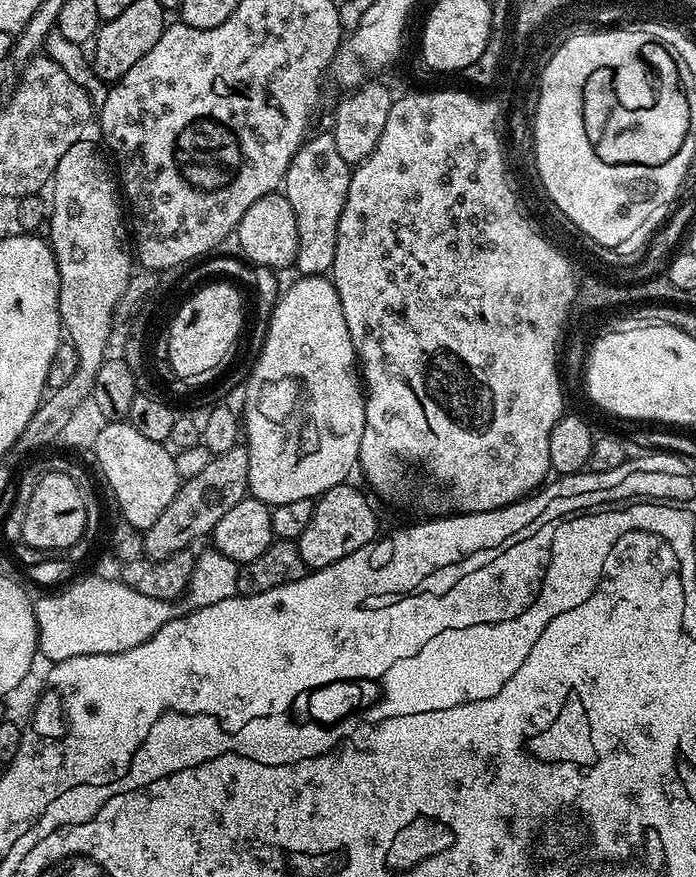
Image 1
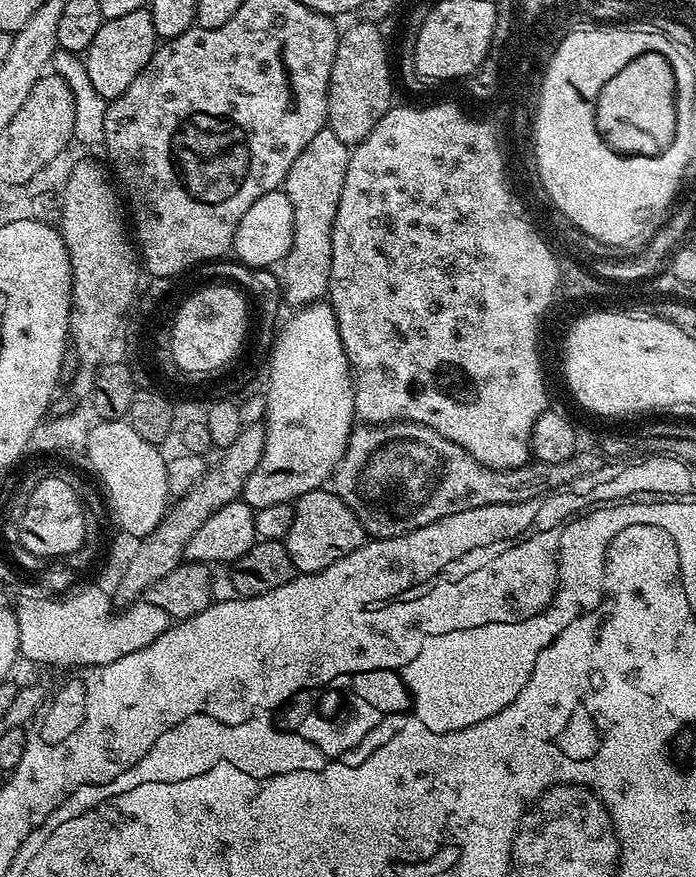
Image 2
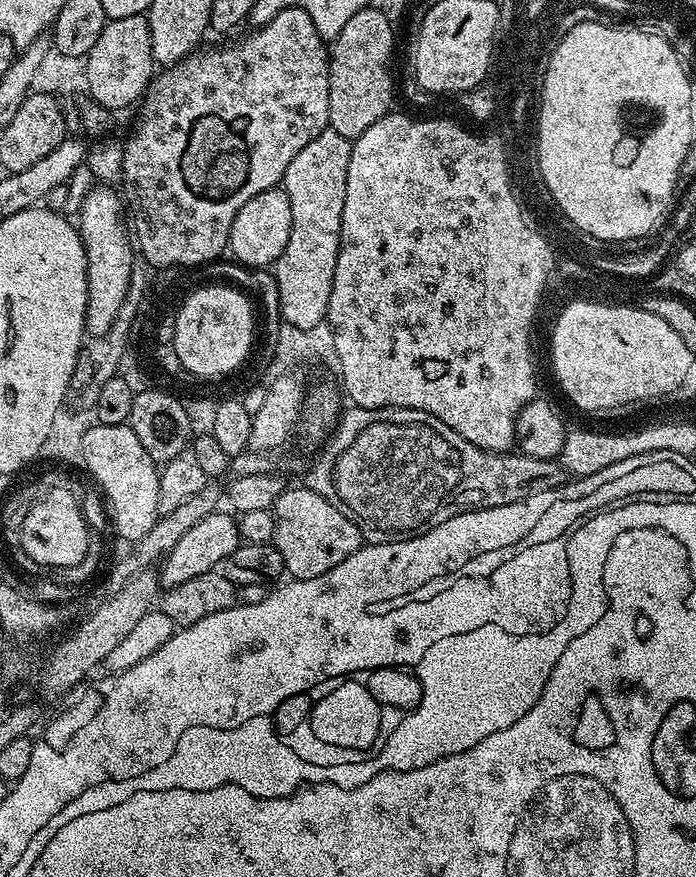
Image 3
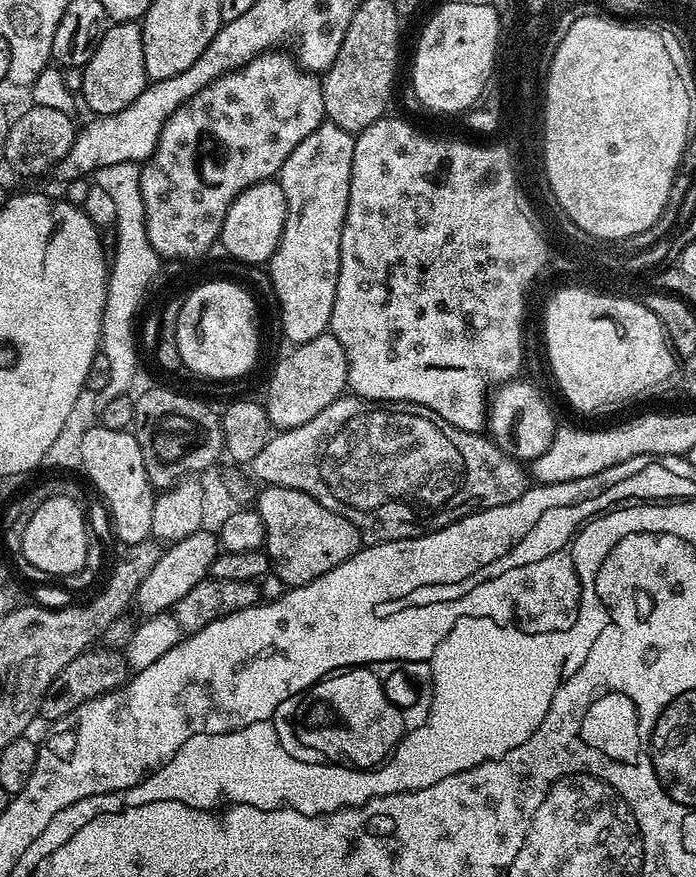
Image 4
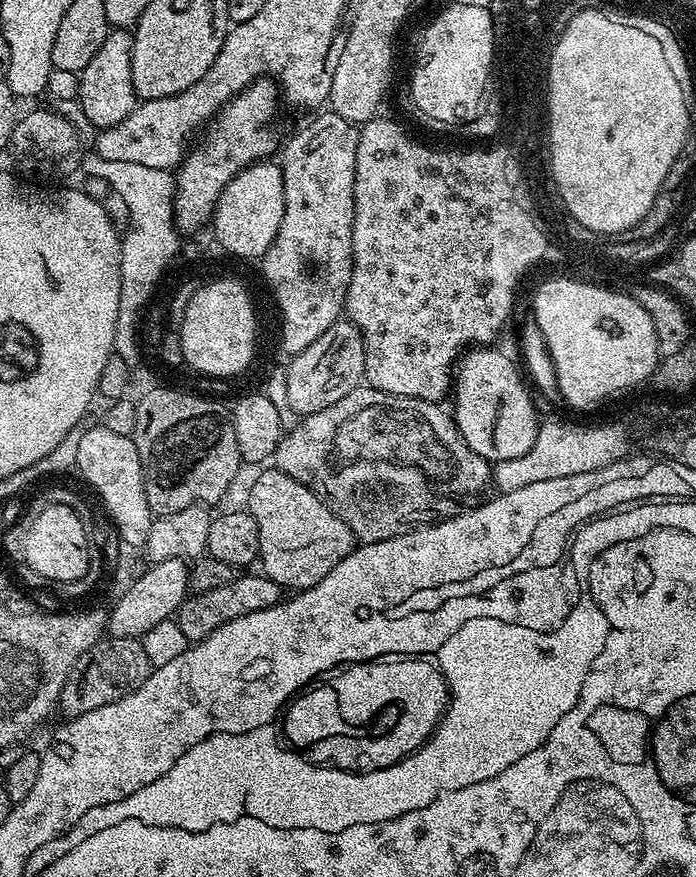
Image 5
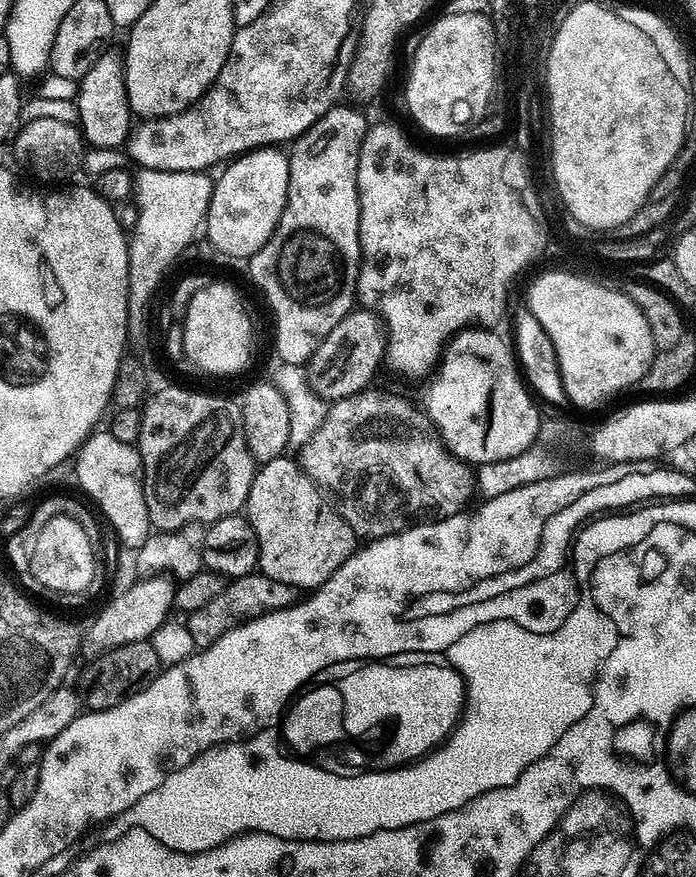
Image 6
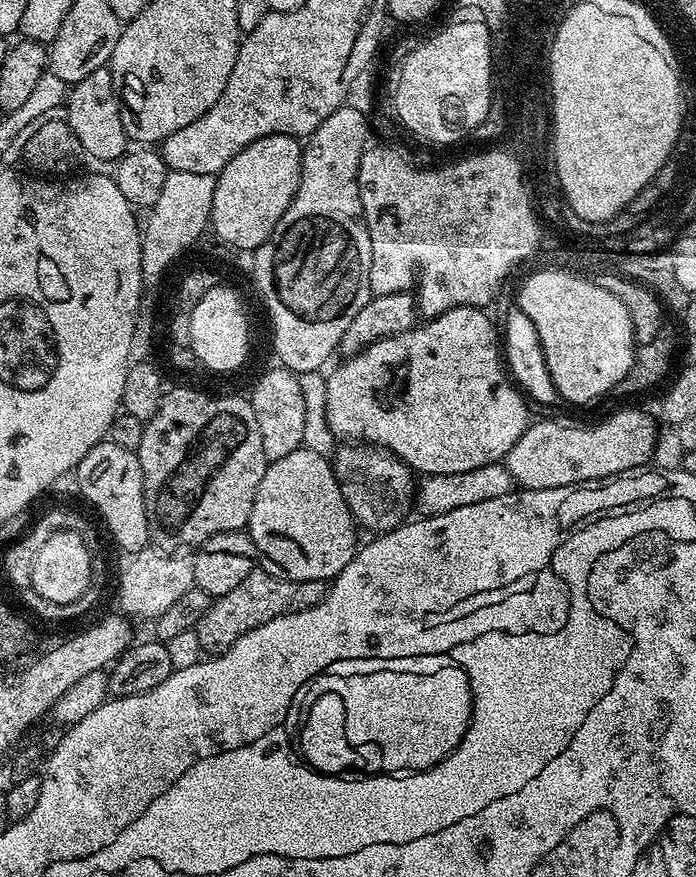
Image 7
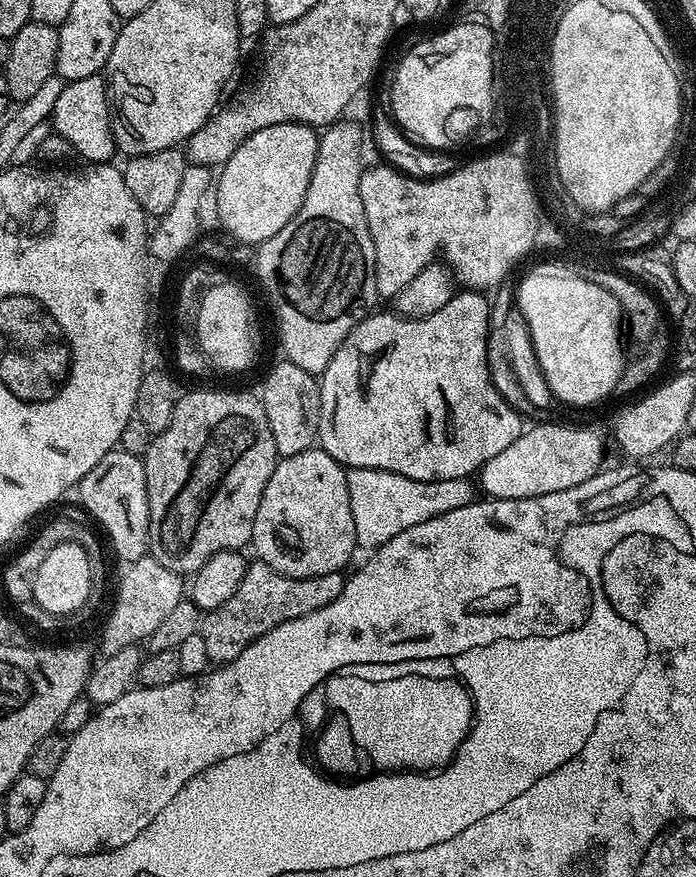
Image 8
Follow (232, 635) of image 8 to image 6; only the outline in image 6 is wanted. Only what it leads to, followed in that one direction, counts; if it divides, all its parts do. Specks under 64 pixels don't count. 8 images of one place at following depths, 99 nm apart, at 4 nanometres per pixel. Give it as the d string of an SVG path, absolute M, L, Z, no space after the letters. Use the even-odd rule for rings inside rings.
M257 570L248 576L237 576L225 583L222 594L214 598L207 606L187 613L186 623L190 630L190 638L197 649L208 648L222 634L234 630L238 625L271 612L277 612L297 603L298 590L286 582L278 582L278 578L270 578Z

